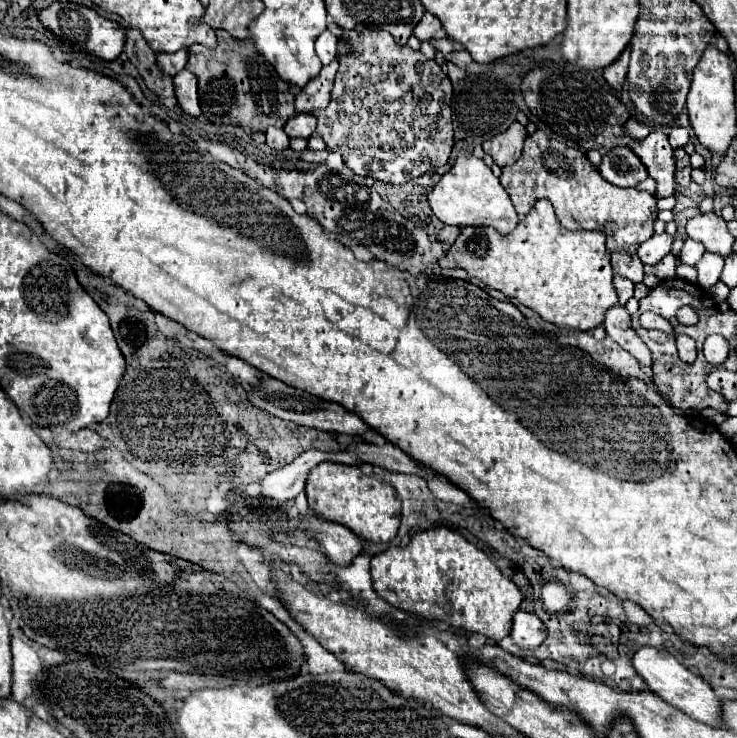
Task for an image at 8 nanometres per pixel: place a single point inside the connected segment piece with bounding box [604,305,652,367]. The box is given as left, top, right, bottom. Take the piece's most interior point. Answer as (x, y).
(617, 322)

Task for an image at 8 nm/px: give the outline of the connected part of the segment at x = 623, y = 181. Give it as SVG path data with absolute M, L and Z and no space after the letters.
M614 147L600 163L600 173L616 187L636 187L648 177L644 163L630 147Z

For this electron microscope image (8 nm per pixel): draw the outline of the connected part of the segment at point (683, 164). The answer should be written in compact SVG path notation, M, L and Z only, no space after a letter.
M678 147L678 149L674 149L674 161L676 161L676 181L680 183L680 185L690 185L690 171L692 171L692 167L690 167L690 157L688 157L688 153L682 149L682 147Z

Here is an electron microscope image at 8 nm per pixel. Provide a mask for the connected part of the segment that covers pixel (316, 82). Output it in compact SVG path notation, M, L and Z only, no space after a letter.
M334 59L330 65L322 67L322 71L302 87L302 91L296 97L296 111L310 113L312 109L328 107L330 103L330 89L334 83L334 75L338 71L338 61Z

